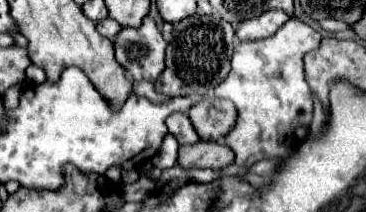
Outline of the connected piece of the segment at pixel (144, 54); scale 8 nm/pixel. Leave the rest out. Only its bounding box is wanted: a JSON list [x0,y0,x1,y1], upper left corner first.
[112,17,166,81]

